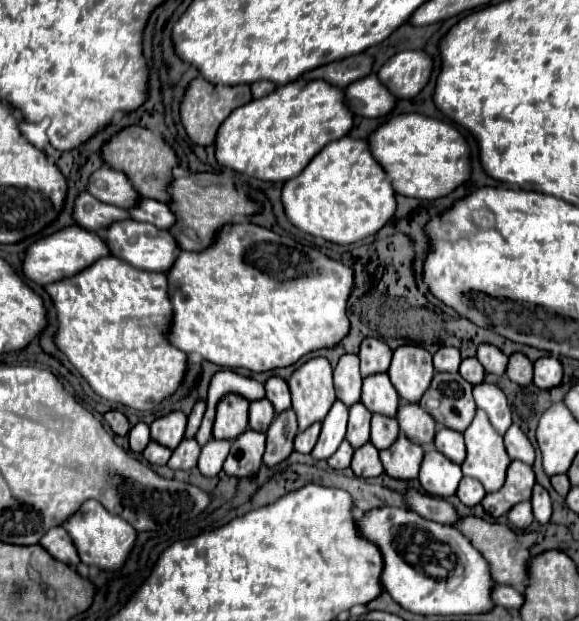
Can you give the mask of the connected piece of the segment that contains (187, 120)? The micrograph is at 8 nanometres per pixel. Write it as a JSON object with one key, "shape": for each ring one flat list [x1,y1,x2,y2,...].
{"shape":[[203,77,193,79,189,89,187,89,185,101,181,105,181,121,185,125,187,135,197,145,213,145,217,129,221,127,221,123,231,115,233,109,249,103,251,99,253,99,251,97,251,87,247,83,229,87,229,85,213,85,207,79,203,79]]}

